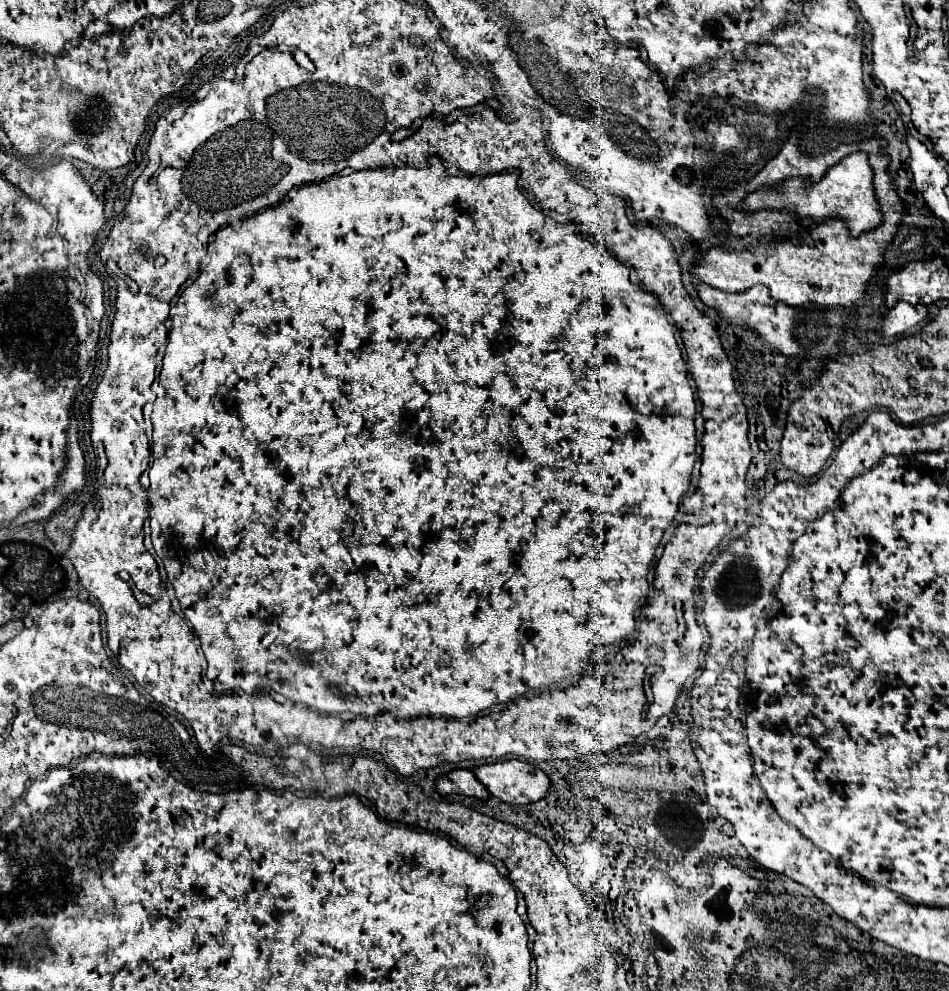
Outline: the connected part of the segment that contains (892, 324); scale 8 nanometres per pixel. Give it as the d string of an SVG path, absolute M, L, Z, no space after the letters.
M897 302L885 314L885 320L879 326L879 330L887 336L895 336L895 334L901 334L901 332L909 330L911 326L919 324L925 318L927 318L927 308L925 306L909 306L909 304Z

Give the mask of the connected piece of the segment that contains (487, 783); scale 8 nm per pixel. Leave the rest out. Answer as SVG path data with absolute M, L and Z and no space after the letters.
M505 760L485 764L473 770L479 782L507 804L533 804L547 796L549 776L523 760Z

